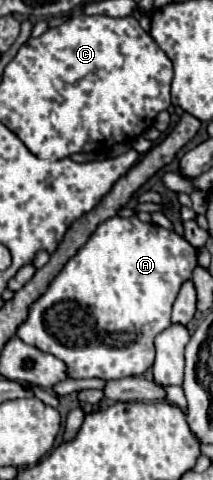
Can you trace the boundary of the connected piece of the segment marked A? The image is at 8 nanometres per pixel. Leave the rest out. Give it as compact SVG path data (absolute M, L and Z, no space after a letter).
M113 217L97 227L85 247L81 247L53 279L47 293L33 303L27 321L17 329L17 337L63 359L69 367L69 377L73 379L121 379L141 375L153 365L153 339L171 325L171 305L181 283L191 279L195 265L197 251L177 233L155 223L143 223L137 217Z

